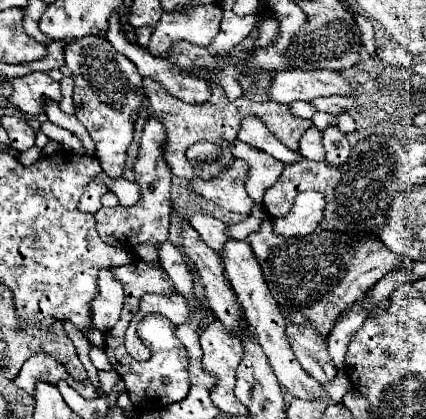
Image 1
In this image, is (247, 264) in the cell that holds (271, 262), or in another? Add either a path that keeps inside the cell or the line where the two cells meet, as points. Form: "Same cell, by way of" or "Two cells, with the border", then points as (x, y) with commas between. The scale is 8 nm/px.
Two cells, with the border (247, 241), (252, 247), (254, 256), (258, 259), (258, 264), (261, 266), (268, 290), (272, 293), (279, 309), (284, 313)

